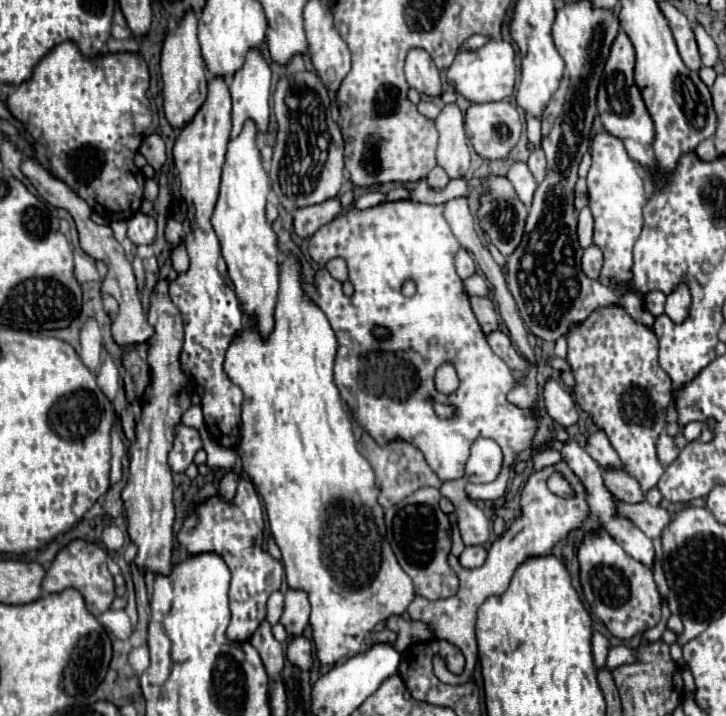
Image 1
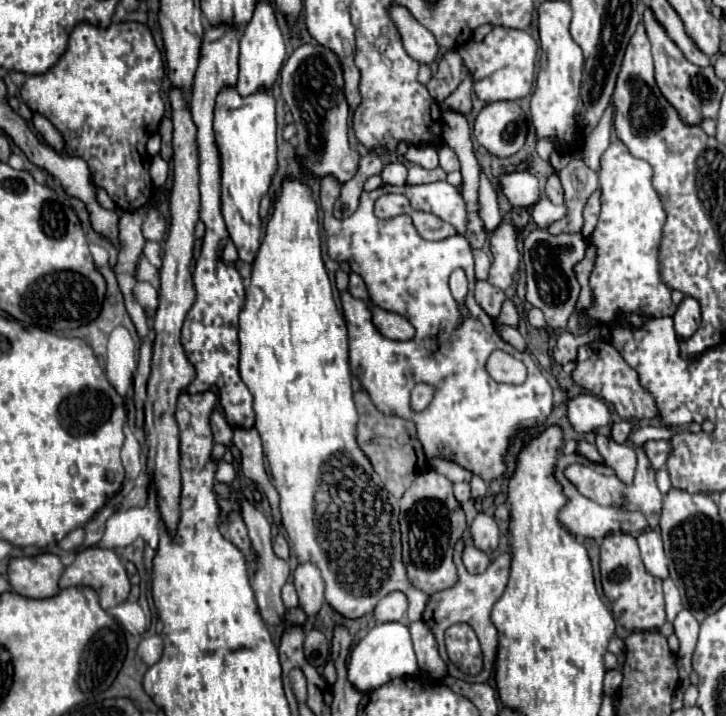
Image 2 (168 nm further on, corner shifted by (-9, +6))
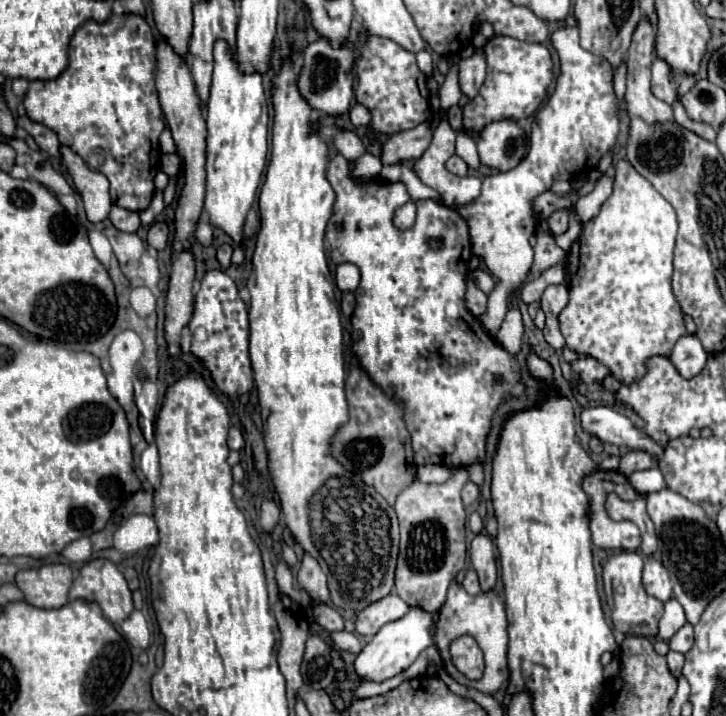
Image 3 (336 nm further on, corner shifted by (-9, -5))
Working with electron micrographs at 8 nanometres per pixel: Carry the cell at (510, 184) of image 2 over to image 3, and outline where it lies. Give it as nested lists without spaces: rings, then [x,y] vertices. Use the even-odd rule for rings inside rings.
[[[544,191],[544,193],[536,195],[536,199],[532,199],[532,211],[534,211],[538,217],[544,217],[544,219],[546,219],[554,209],[560,209],[560,207],[570,209],[572,205],[570,205],[570,201],[568,201],[566,197],[560,197],[560,195],[552,193],[552,191]]]

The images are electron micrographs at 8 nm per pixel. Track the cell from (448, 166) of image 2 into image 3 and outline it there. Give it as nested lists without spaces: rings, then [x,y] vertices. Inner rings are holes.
[[[452,155],[450,159],[448,159],[448,163],[446,163],[446,169],[448,171],[452,171],[454,175],[460,175],[460,177],[464,177],[464,175],[468,175],[468,165],[458,157],[458,155]]]

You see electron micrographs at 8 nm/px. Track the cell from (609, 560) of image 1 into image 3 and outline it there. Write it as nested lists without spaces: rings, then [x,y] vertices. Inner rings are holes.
[[[622,551],[608,557],[603,567],[603,584],[607,599],[611,599],[612,623],[614,629],[624,633],[626,637],[640,635],[654,639],[658,635],[658,621],[664,611],[664,603],[660,603],[656,597],[648,595],[642,584],[642,571],[644,556],[636,551]]]

